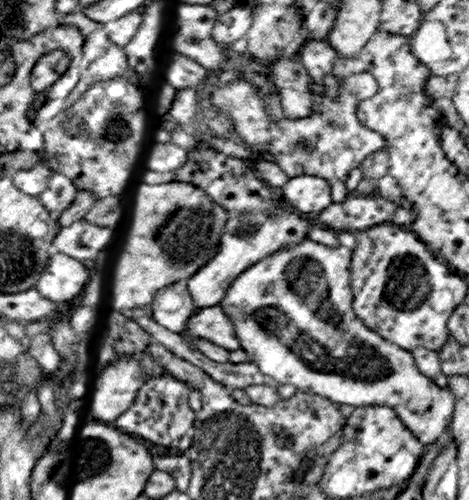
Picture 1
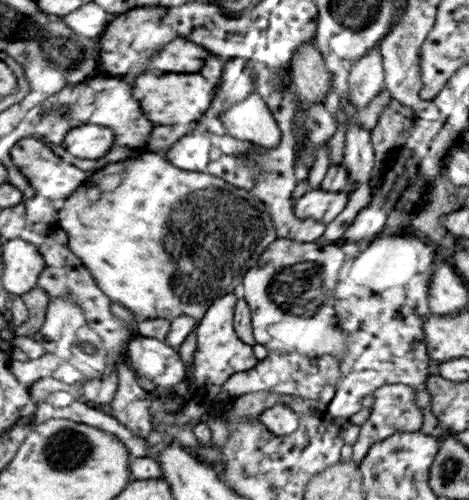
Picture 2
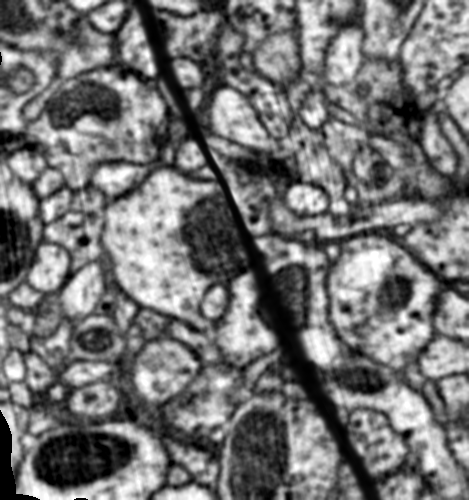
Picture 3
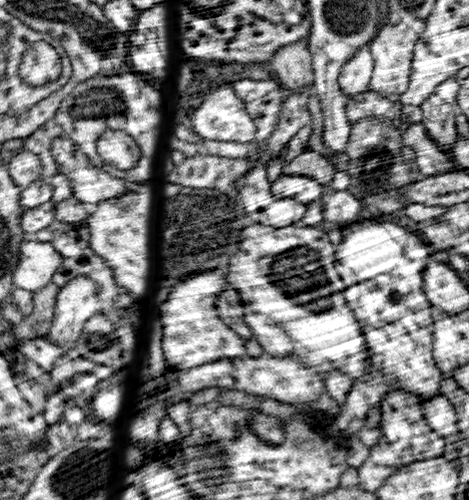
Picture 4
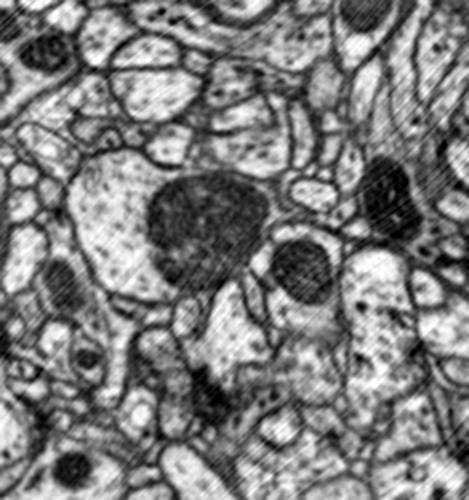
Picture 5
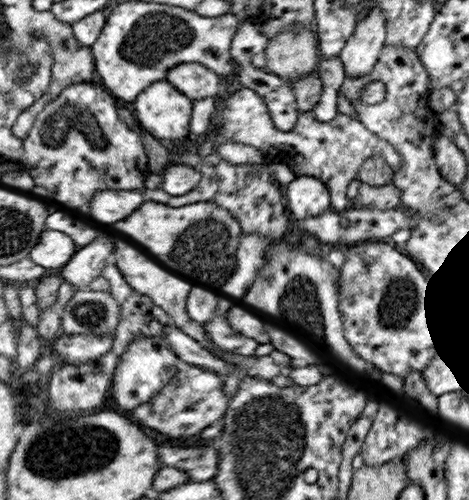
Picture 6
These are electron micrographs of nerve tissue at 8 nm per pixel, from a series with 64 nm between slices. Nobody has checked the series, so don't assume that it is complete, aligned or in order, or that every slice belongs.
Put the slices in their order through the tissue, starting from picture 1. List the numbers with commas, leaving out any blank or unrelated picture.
1, 6, 3, 4, 2, 5

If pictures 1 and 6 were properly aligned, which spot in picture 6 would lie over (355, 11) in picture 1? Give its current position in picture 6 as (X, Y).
(367, 20)

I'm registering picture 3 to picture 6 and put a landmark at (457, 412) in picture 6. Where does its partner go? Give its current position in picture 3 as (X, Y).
(459, 397)

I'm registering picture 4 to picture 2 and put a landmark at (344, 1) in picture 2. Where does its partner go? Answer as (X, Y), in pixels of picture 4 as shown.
(338, 7)

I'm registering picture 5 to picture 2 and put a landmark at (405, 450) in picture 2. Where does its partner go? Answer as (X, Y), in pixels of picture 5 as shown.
(428, 475)

